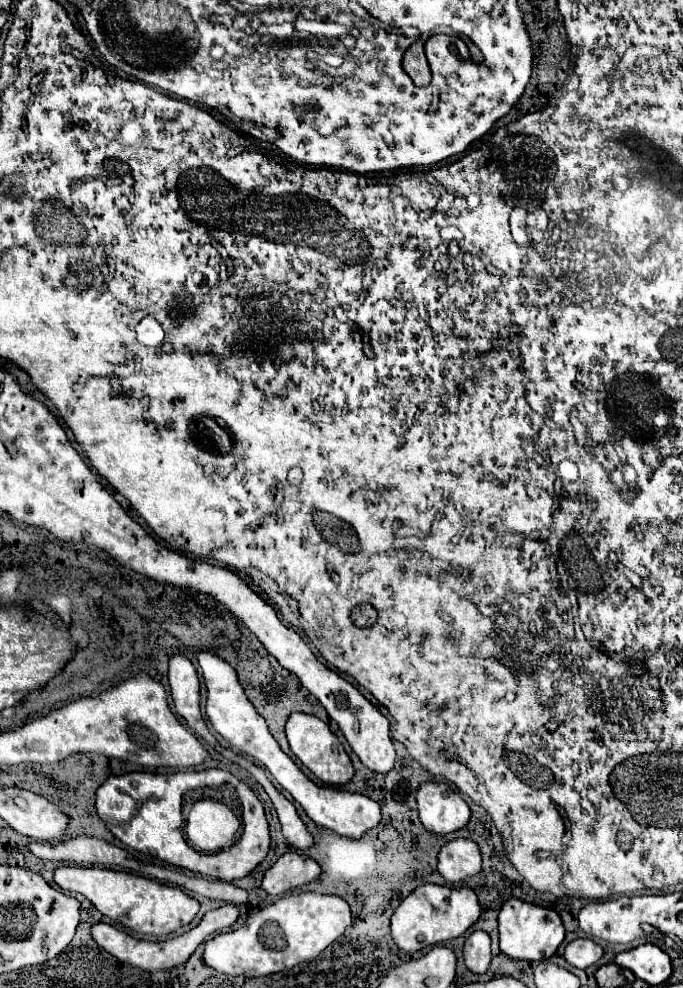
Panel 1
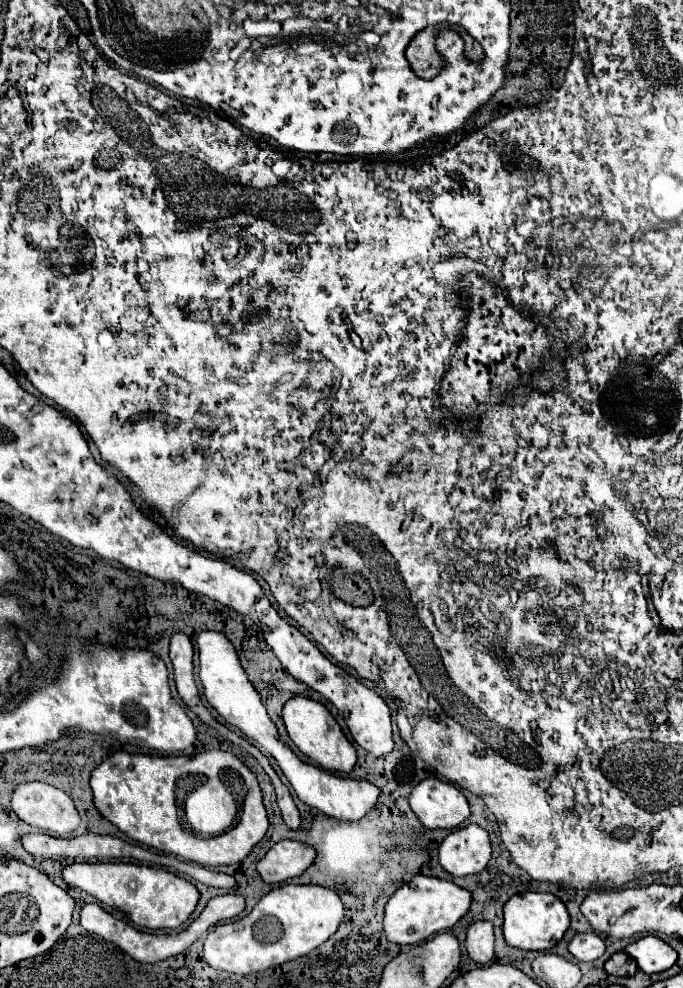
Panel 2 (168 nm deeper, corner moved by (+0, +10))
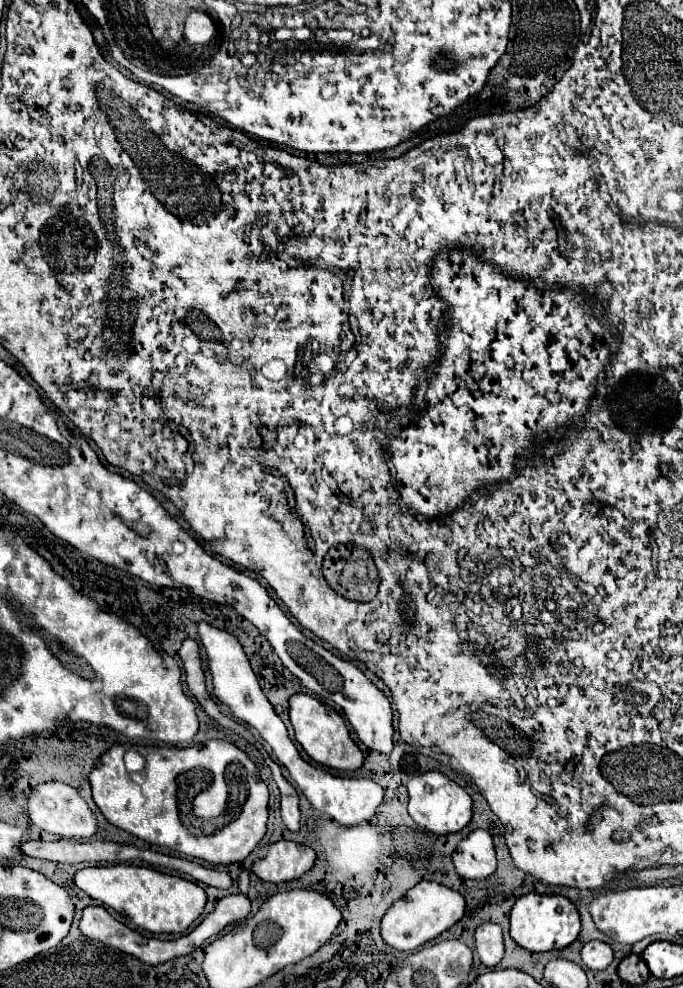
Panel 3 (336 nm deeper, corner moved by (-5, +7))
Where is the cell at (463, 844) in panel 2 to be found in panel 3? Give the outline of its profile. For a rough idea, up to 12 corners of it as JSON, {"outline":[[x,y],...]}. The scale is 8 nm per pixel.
{"outline":[[474,829],[452,853],[464,879],[496,871],[492,835]]}

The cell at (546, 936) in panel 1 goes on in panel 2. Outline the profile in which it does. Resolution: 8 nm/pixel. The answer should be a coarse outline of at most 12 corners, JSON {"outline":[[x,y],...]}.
{"outline":[[523,892],[505,904],[509,946],[549,950],[569,928],[553,894]]}

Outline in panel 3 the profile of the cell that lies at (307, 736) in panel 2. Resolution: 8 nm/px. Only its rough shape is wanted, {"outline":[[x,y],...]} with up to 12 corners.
{"outline":[[290,697],[296,741],[316,763],[340,771],[364,755],[344,719],[316,697]]}

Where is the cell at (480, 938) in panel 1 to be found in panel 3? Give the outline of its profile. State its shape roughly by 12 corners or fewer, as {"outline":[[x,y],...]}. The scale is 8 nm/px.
{"outline":[[496,923],[476,929],[476,953],[486,967],[504,955],[502,929]]}

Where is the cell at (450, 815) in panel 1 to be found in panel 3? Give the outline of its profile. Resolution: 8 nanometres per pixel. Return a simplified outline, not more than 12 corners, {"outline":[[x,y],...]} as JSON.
{"outline":[[438,771],[410,779],[410,817],[436,835],[462,831],[470,795]]}

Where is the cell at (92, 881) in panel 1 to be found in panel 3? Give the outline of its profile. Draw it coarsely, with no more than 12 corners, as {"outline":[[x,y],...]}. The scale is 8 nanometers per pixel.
{"outline":[[84,867],[74,883],[150,933],[202,915],[198,883],[150,867]]}

